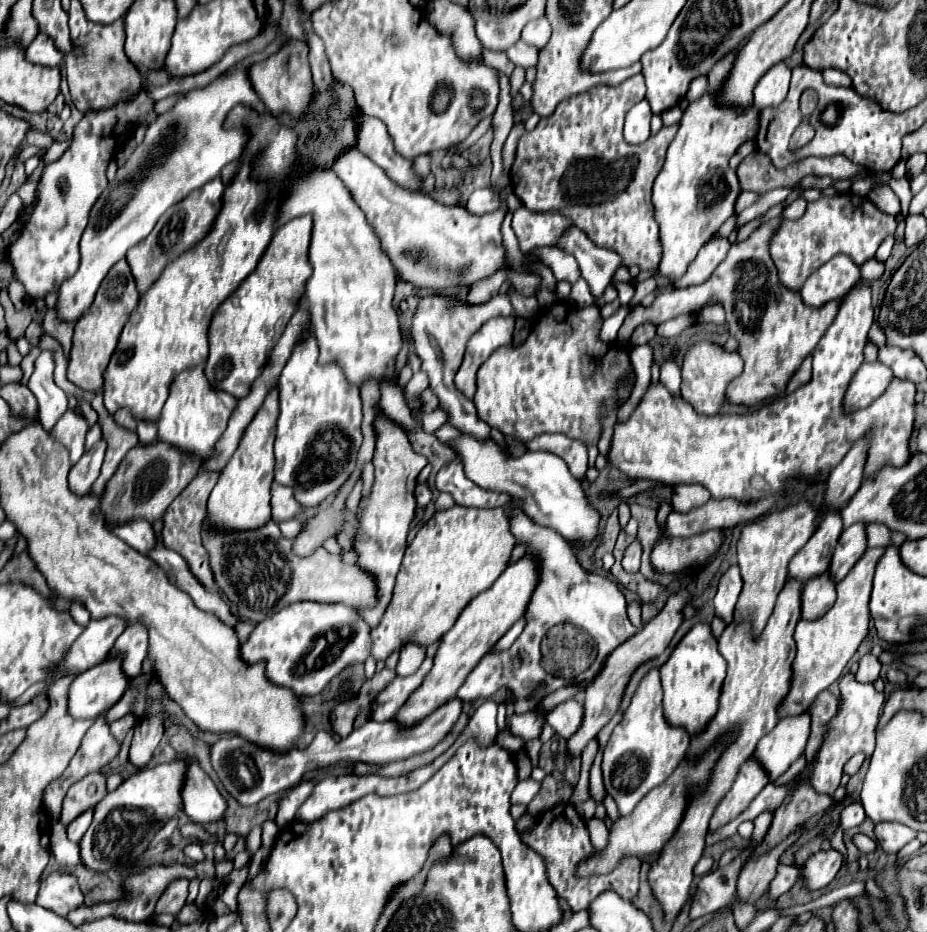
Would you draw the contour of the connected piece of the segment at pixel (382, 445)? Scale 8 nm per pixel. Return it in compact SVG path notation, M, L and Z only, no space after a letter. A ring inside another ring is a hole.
M379 408L379 420L375 420L375 430L379 432L377 444L375 444L375 456L373 456L373 466L375 466L375 484L371 490L369 498L363 498L361 502L361 514L359 514L359 530L355 536L355 548L359 552L359 566L371 574L377 576L379 580L379 604L375 608L365 608L359 610L363 618L371 624L371 628L377 626L381 620L393 588L395 588L395 576L399 572L403 552L407 548L407 530L409 522L415 512L415 480L421 468L427 464L427 460L413 452L411 442L403 428L393 422L389 416L383 414Z

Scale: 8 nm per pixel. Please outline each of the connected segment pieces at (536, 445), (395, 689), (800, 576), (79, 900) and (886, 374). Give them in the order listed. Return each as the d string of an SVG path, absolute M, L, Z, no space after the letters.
M543 434L533 438L527 444L529 450L549 450L553 454L557 454L559 458L563 458L571 470L571 474L579 480L585 478L587 470L589 470L589 462L587 462L587 448L581 442L575 442L563 434Z
M427 652L425 662L421 664L421 668L407 676L407 678L395 678L393 682L387 684L387 688L375 698L373 706L371 706L371 720L377 722L387 722L393 718L393 714L399 710L399 706L407 700L407 696L421 684L423 676L427 674L427 670L431 668L431 652Z
M827 514L809 542L791 558L789 562L789 580L807 582L815 576L821 576L829 570L829 562L835 550L835 544L841 534L841 518L839 514Z
M51 872L41 882L37 904L59 916L67 916L73 908L83 904L83 892L79 890L77 878L65 872Z
M879 360L863 362L845 394L845 408L855 410L869 406L875 398L879 398L887 390L893 378L895 378L893 370L883 362Z

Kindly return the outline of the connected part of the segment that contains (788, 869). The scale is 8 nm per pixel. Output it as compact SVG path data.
M779 864L777 874L769 886L769 898L777 900L781 894L785 894L787 890L791 890L795 886L795 882L799 880L799 870L795 866L789 864Z

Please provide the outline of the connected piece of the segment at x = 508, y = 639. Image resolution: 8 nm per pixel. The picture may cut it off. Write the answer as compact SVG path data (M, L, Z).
M517 620L507 632L505 632L505 636L495 644L495 648L493 648L493 652L501 652L501 650L507 650L513 642L515 642L515 638L521 634L521 630L523 630L523 626L525 626L525 620Z

